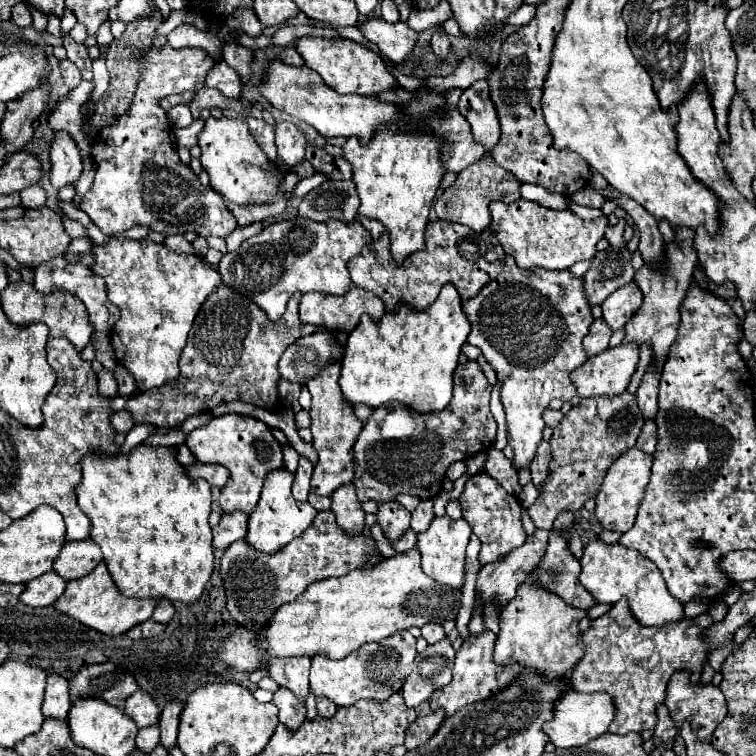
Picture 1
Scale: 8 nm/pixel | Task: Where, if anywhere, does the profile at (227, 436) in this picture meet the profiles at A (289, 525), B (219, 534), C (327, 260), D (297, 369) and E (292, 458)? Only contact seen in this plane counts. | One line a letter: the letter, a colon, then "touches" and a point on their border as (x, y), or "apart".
A: touches (262, 487)
B: touches (236, 510)
C: apart
D: apart
E: touches (282, 455)

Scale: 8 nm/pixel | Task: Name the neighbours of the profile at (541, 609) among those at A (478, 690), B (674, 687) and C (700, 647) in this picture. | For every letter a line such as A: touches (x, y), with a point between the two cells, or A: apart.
A: touches (498, 662)
B: apart
C: touches (584, 650)

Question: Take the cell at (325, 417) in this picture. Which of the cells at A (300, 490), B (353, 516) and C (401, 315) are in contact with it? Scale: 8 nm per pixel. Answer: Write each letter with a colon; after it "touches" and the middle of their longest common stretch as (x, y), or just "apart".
A: touches (310, 479)
B: touches (339, 486)
C: touches (340, 386)

